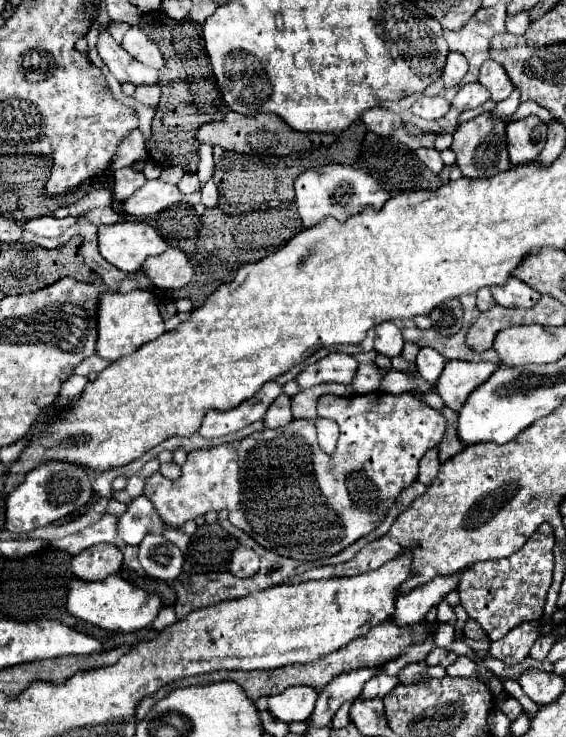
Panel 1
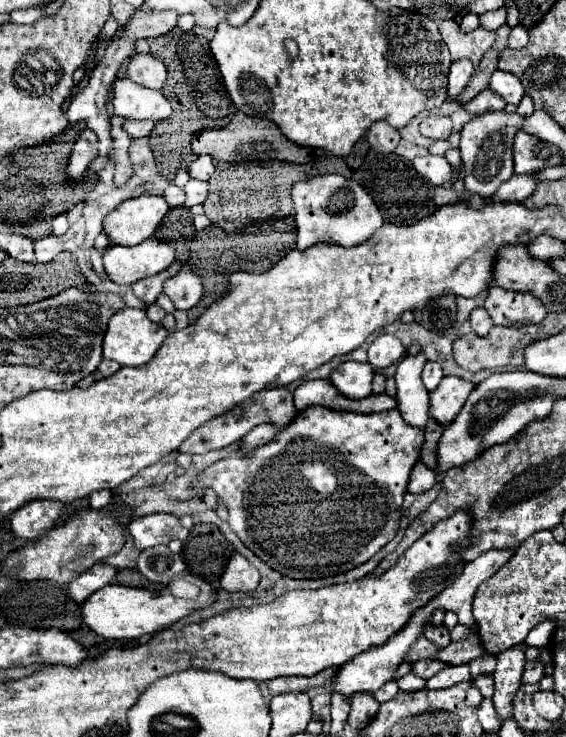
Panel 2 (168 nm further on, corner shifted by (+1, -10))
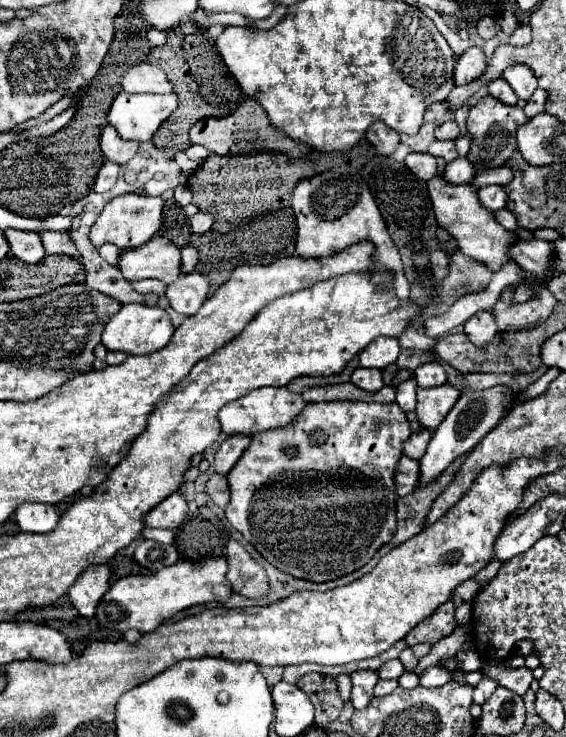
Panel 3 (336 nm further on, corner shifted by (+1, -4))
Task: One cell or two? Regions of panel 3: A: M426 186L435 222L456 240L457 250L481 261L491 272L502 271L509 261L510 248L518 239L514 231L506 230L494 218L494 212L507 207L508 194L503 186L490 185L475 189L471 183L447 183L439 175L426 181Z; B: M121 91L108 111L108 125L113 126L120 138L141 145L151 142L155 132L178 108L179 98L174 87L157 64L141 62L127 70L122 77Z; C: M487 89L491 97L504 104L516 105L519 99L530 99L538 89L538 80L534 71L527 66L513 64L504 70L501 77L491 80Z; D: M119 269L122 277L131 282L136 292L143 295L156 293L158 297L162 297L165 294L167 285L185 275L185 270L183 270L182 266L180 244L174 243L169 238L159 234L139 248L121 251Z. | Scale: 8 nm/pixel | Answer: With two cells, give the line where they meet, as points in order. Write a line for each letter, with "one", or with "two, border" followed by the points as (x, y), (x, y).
A: two, border (477, 189), (477, 200), (487, 209), (494, 211)
B: two, border (121, 91), (127, 93), (173, 93)
C: two, border (500, 77), (510, 87), (519, 98)
D: two, border (131, 283), (145, 278), (154, 278), (161, 280), (166, 285)

